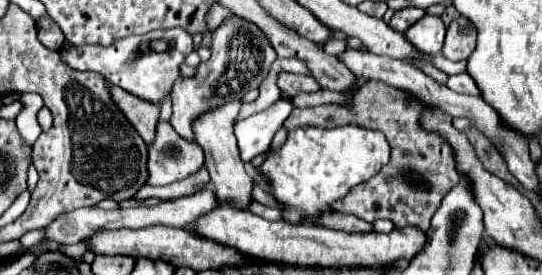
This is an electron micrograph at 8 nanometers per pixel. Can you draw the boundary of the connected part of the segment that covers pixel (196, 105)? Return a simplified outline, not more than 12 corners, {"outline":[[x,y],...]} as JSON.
{"outline":[[229,16],[211,58],[173,84],[171,126],[241,100],[277,54],[257,24]]}

